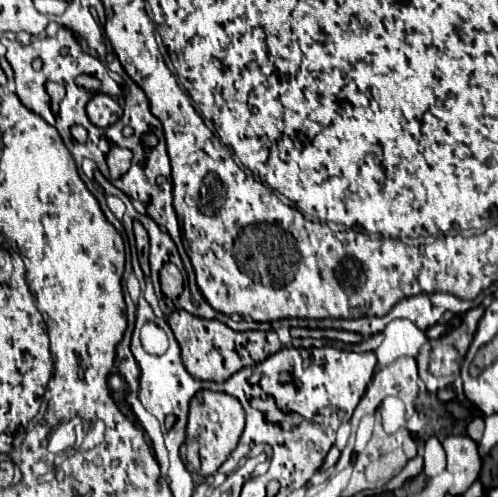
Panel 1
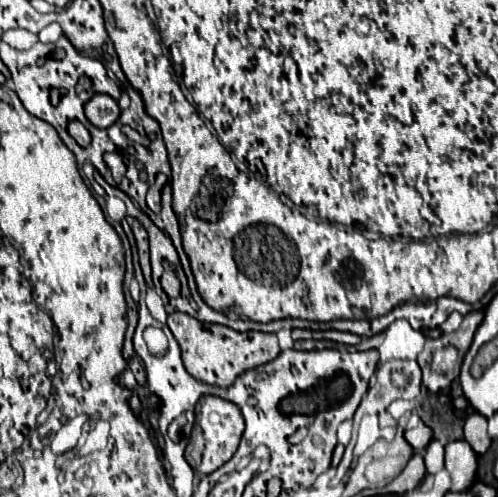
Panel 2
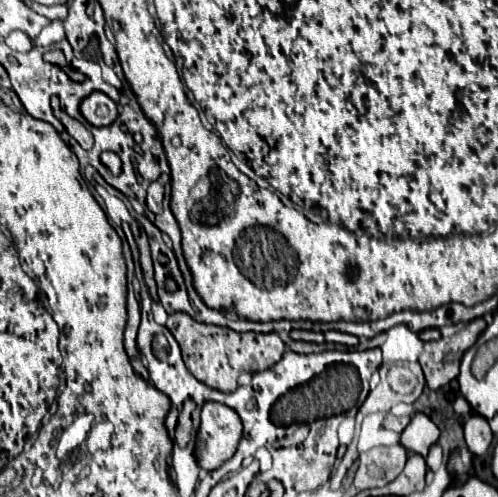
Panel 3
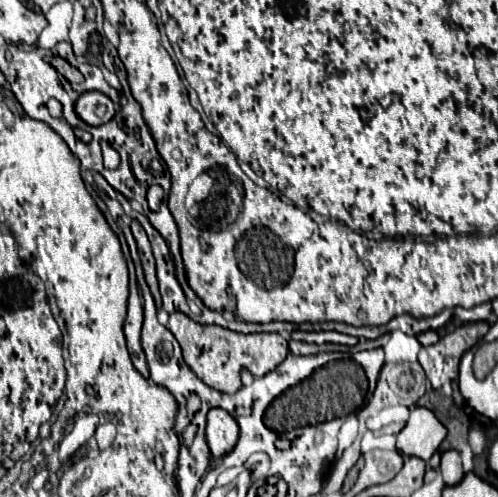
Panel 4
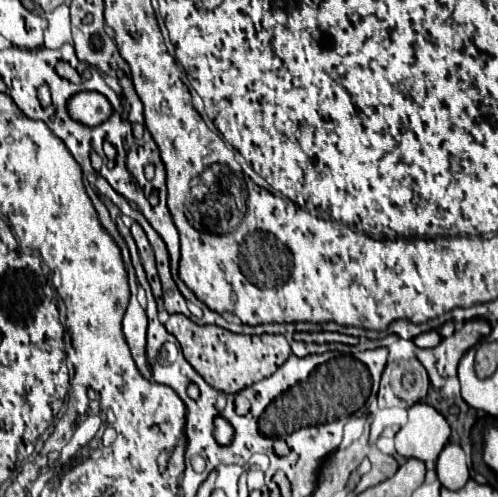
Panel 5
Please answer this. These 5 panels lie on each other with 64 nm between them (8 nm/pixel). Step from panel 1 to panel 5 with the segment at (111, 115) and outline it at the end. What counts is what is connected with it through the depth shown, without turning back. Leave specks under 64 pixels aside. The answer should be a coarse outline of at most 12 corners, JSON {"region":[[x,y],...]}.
{"region":[[78,92],[68,102],[72,120],[98,126],[112,114],[98,92]]}

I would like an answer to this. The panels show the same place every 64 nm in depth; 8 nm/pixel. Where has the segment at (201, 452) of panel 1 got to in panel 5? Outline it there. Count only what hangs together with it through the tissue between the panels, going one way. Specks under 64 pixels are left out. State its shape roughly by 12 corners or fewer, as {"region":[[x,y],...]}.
{"region":[[216,418],[216,440],[228,444],[232,440],[232,426]]}

